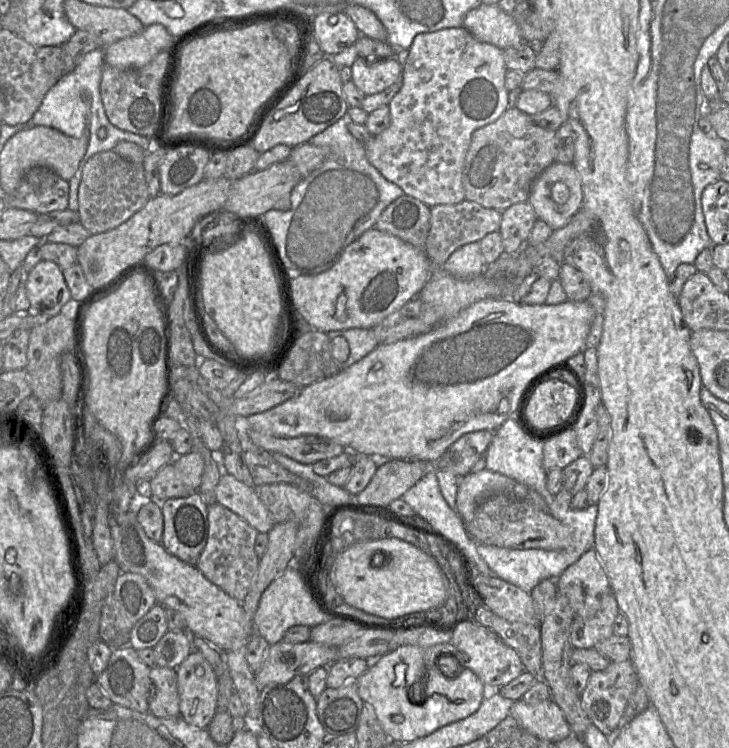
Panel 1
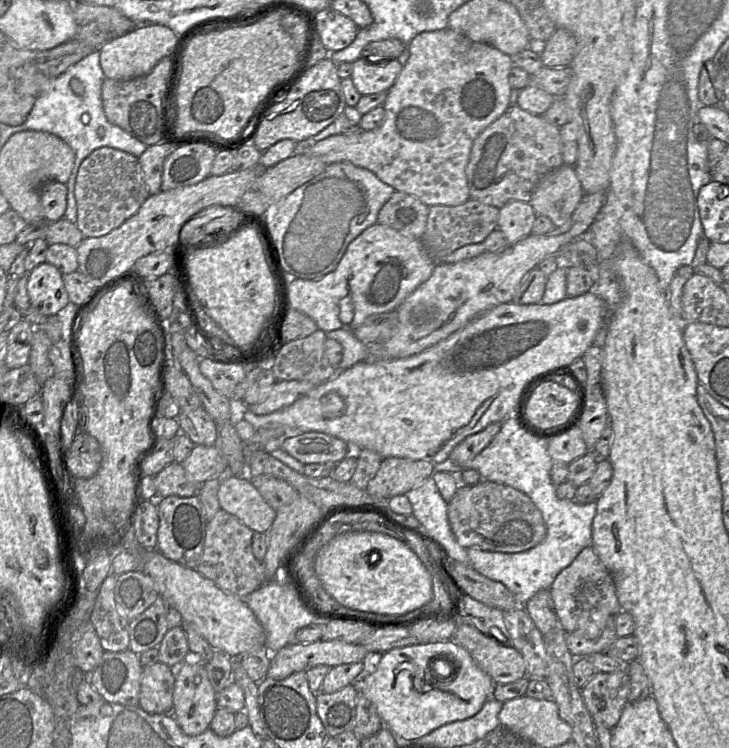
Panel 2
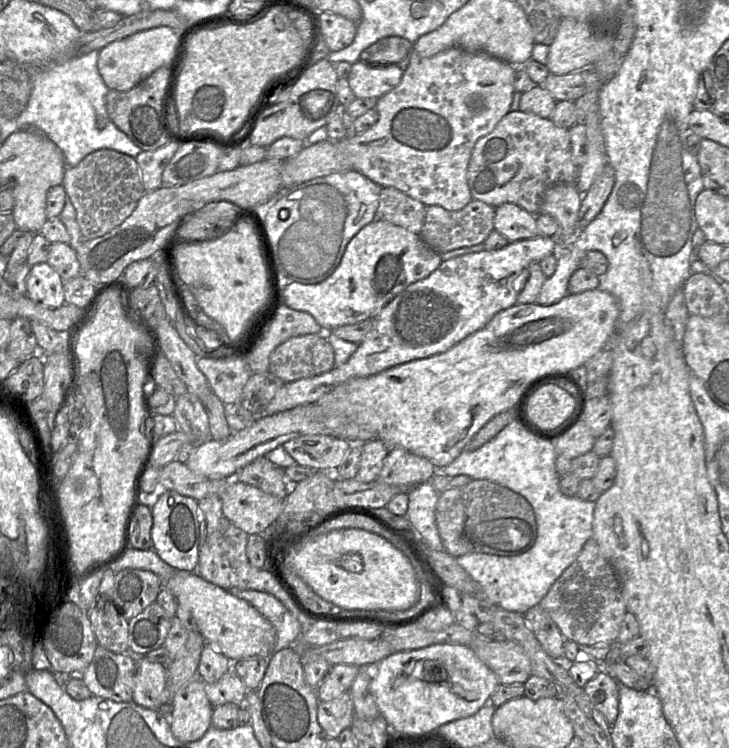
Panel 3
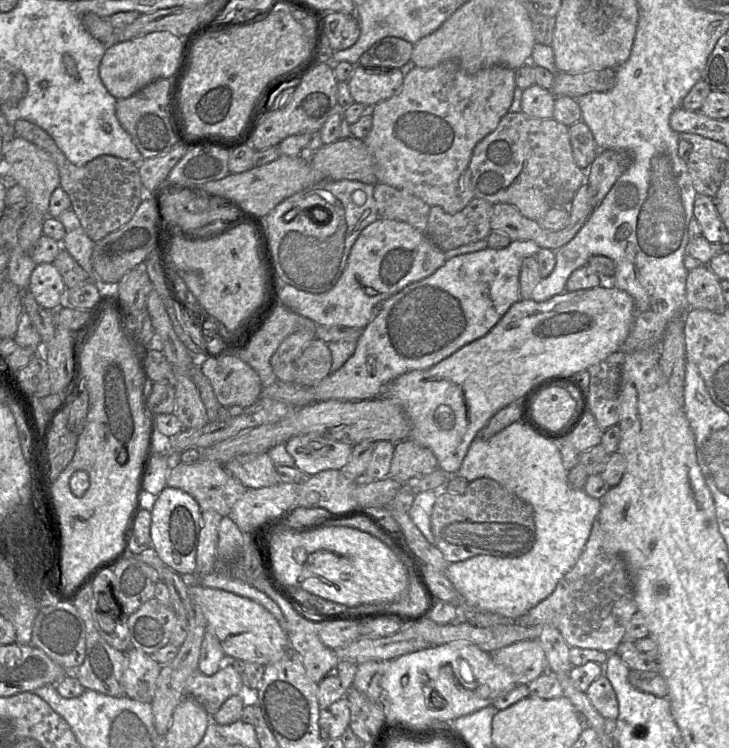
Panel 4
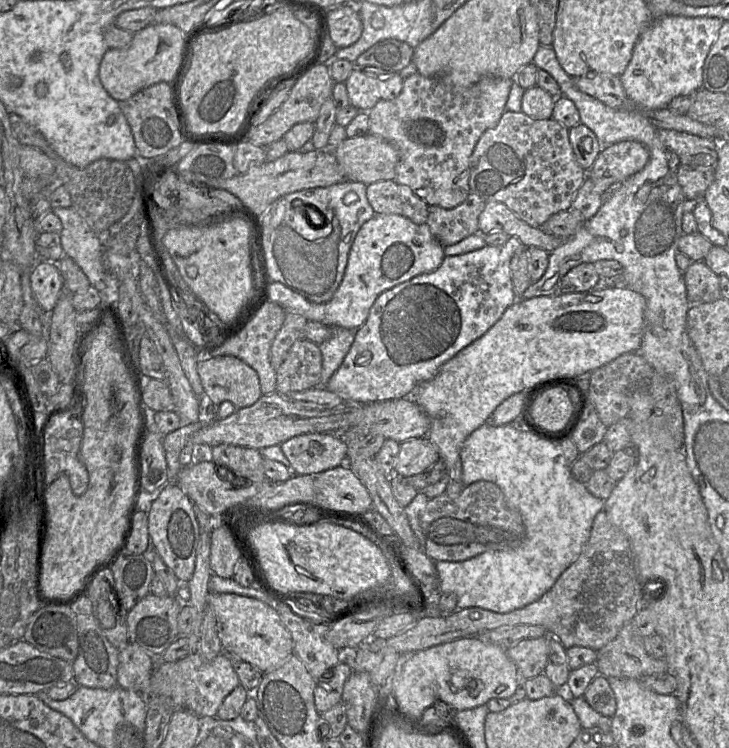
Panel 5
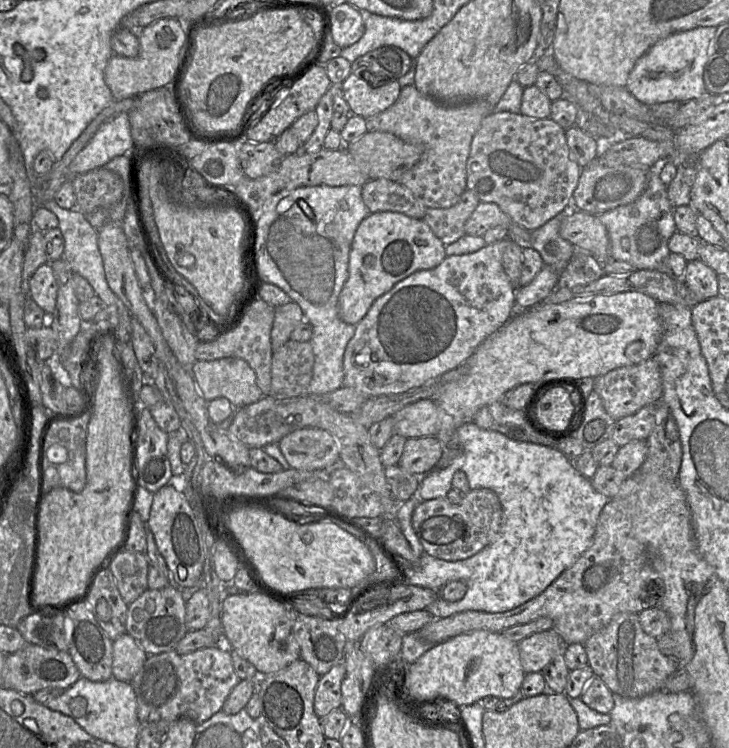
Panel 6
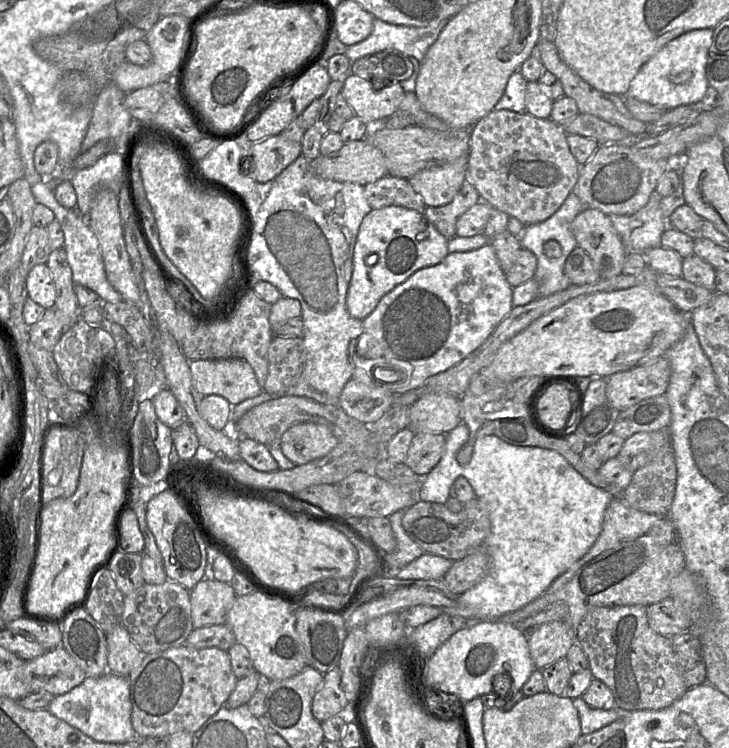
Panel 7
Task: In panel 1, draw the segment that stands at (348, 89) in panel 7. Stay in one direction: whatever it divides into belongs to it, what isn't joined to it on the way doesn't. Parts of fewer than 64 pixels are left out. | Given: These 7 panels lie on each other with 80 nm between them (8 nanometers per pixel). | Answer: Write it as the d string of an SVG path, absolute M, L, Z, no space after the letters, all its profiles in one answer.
M358 57L351 66L352 81L366 96L384 91L397 81L402 72L396 57L373 60L374 57Z

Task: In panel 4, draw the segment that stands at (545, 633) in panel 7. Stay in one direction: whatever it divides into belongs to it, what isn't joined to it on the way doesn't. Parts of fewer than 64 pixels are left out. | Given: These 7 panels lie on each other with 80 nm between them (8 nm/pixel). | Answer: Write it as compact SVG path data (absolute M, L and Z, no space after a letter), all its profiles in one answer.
M526 639L491 653L493 660L505 667L516 684L528 684L548 671L546 655L539 639Z

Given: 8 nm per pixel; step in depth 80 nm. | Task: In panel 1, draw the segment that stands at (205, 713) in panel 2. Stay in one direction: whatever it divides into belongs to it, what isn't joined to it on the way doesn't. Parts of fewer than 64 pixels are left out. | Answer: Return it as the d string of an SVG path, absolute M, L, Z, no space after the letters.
M198 651L175 668L180 716L188 724L207 728L217 713L217 675Z

